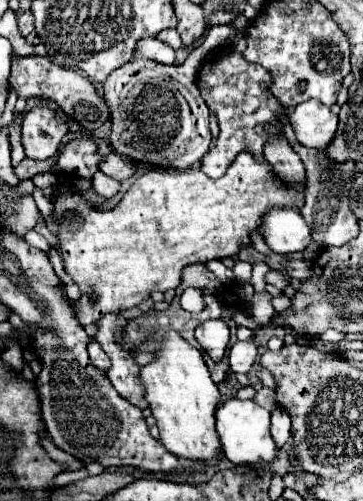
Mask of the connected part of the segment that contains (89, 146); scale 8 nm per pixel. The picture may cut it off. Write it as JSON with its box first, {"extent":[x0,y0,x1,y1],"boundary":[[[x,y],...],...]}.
{"extent":[57,138,101,178],"boundary":[[[89,138],[69,142],[57,160],[57,170],[61,174],[75,174],[83,178],[91,178],[97,172],[101,156],[97,154],[95,142]]]}

